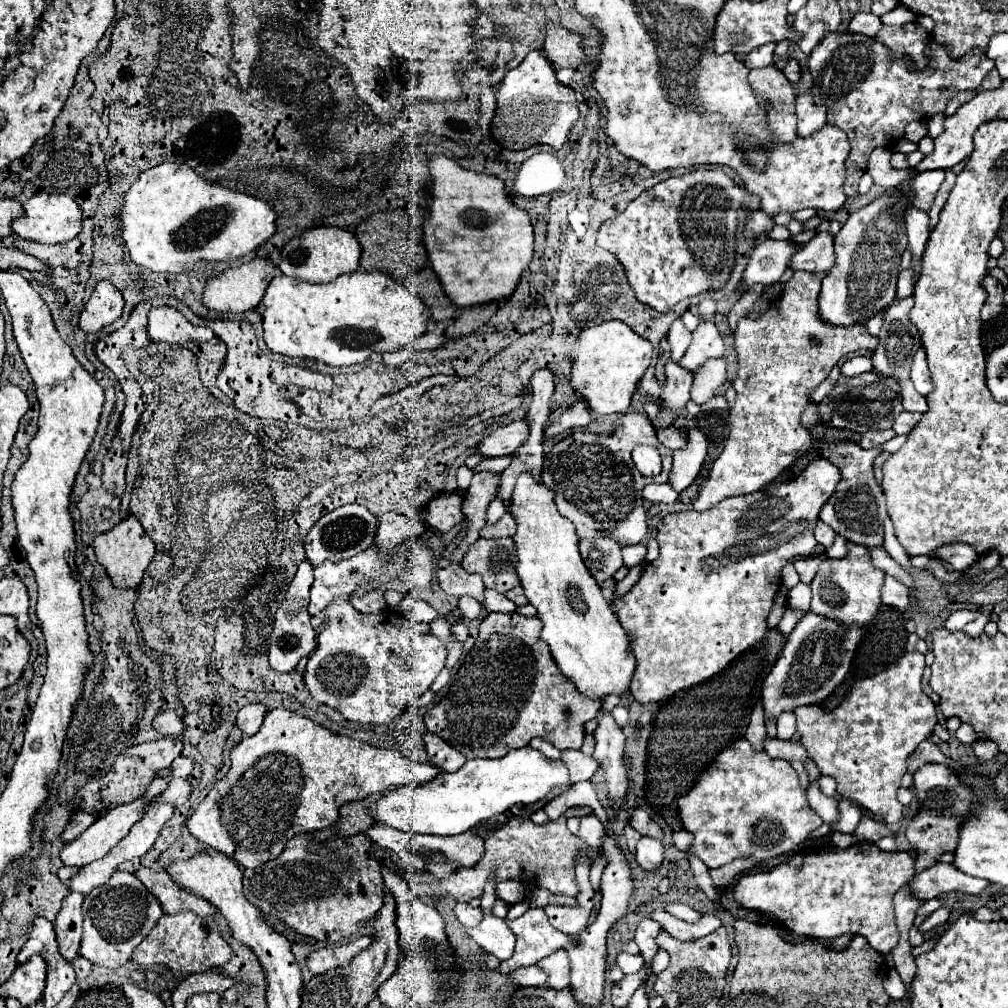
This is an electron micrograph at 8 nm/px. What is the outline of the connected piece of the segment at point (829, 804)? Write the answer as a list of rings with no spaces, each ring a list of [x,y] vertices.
[[[812,783],[812,787],[808,787],[808,803],[810,807],[824,819],[824,823],[832,825],[838,817],[838,807],[836,807],[836,799],[834,797],[826,797],[822,795],[818,783]]]

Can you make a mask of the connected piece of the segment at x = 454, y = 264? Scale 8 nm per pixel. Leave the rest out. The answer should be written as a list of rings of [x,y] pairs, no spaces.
[[[442,153],[428,157],[428,171],[430,199],[422,243],[446,295],[460,309],[494,299],[504,301],[532,261],[534,235],[528,213],[510,201],[498,177],[466,171]]]

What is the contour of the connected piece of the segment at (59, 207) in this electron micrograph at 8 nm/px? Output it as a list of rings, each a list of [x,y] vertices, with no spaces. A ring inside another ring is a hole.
[[[36,193],[22,207],[24,207],[24,215],[12,221],[12,231],[22,239],[36,241],[36,243],[66,243],[80,233],[82,211],[76,205],[76,201],[68,195]]]

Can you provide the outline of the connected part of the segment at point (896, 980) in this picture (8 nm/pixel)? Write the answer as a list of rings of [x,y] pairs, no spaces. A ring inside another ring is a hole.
[[[892,969],[888,973],[888,977],[884,979],[884,989],[886,993],[892,997],[892,999],[902,999],[906,995],[906,989],[904,989],[904,983],[900,981],[900,975],[896,973],[896,969]]]

